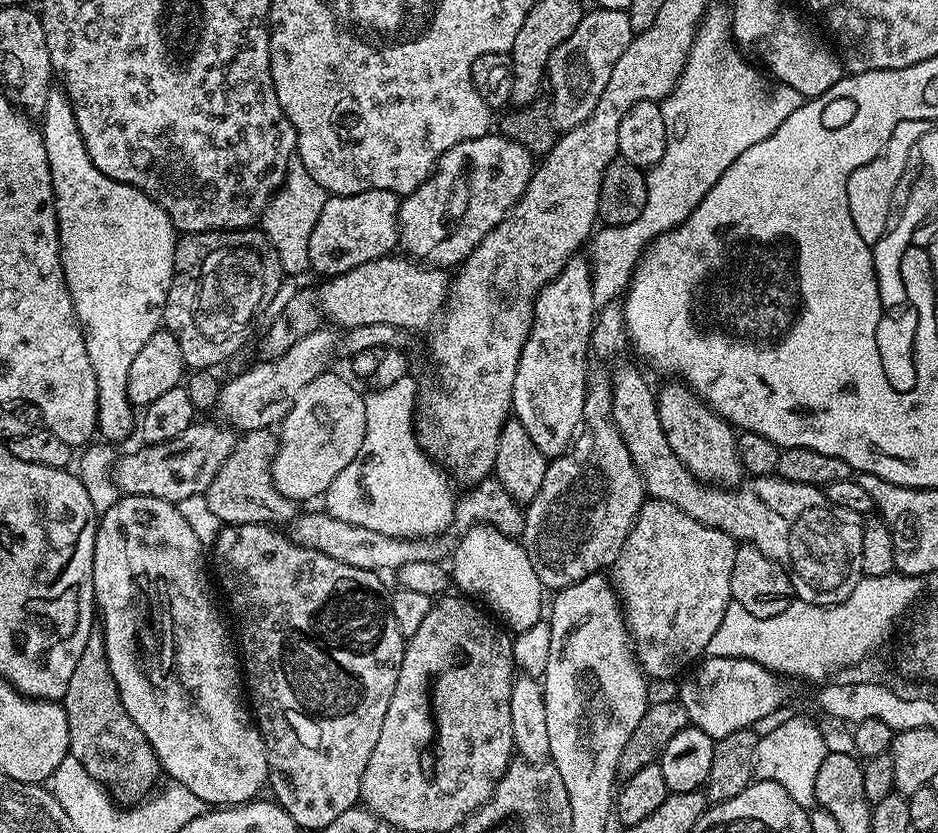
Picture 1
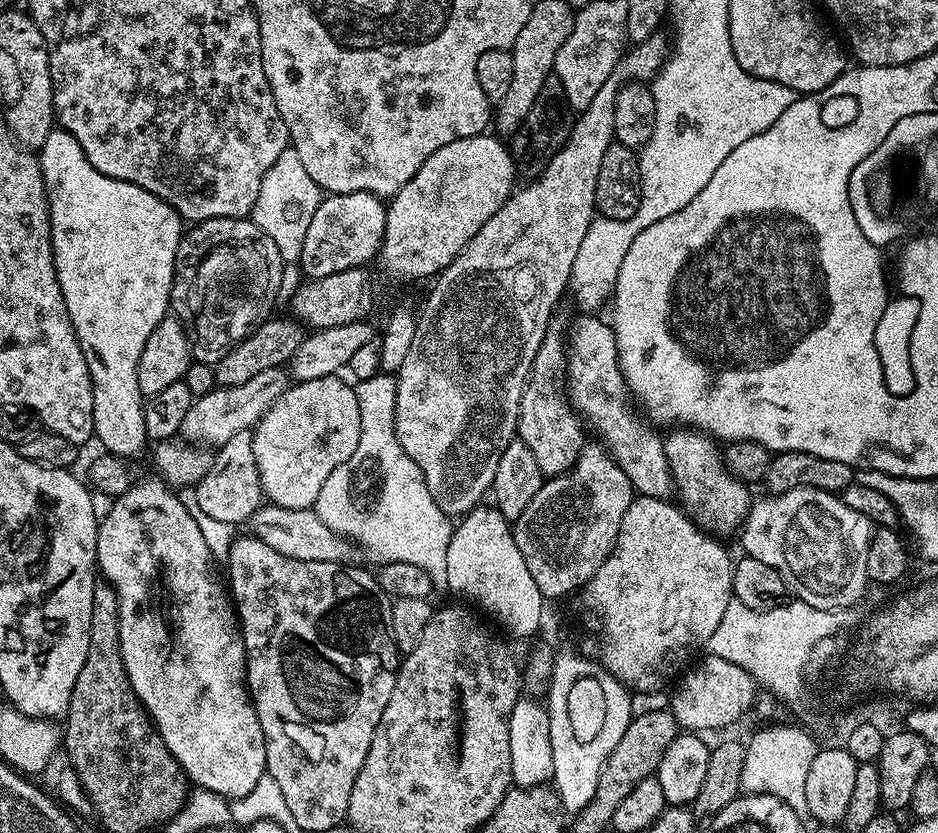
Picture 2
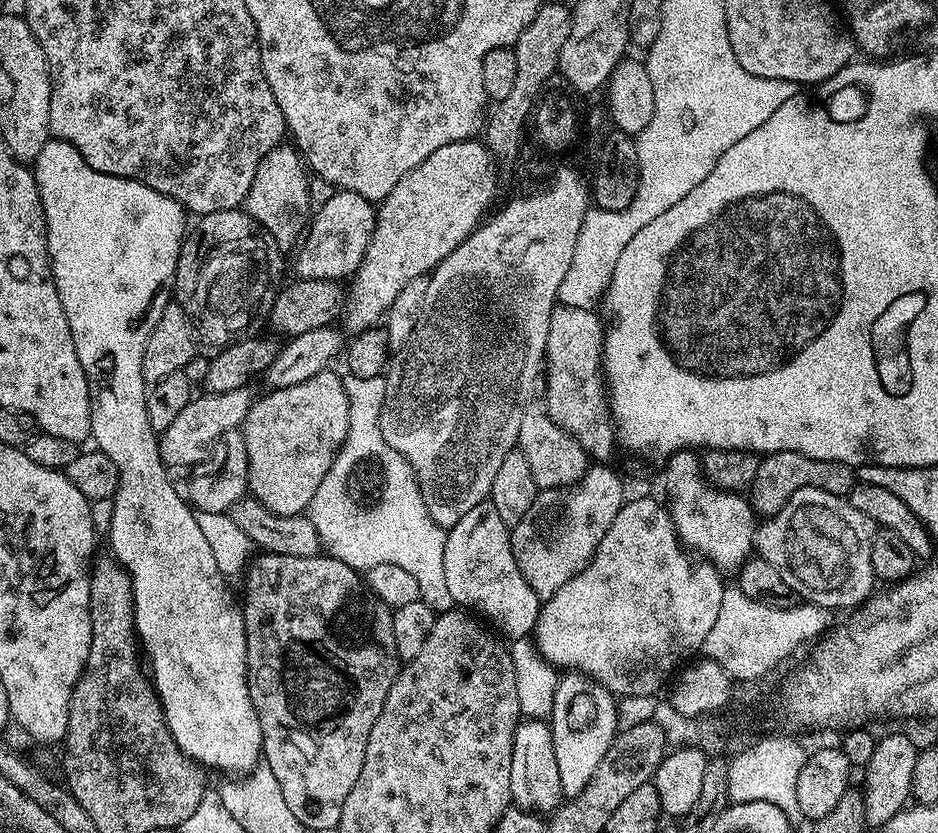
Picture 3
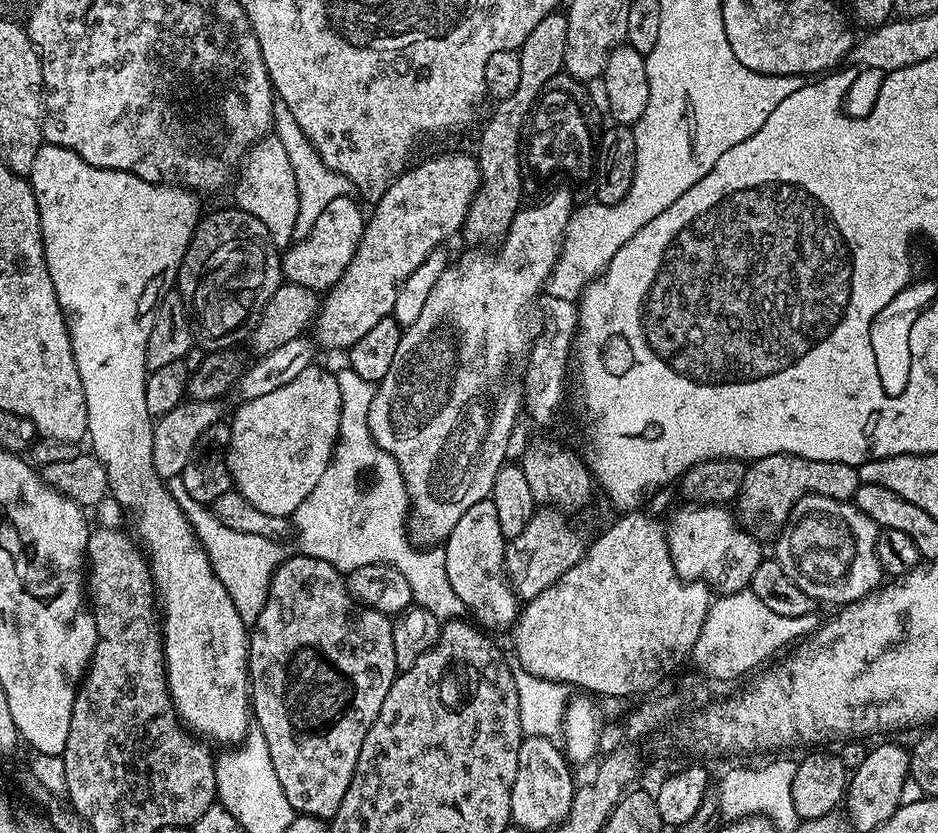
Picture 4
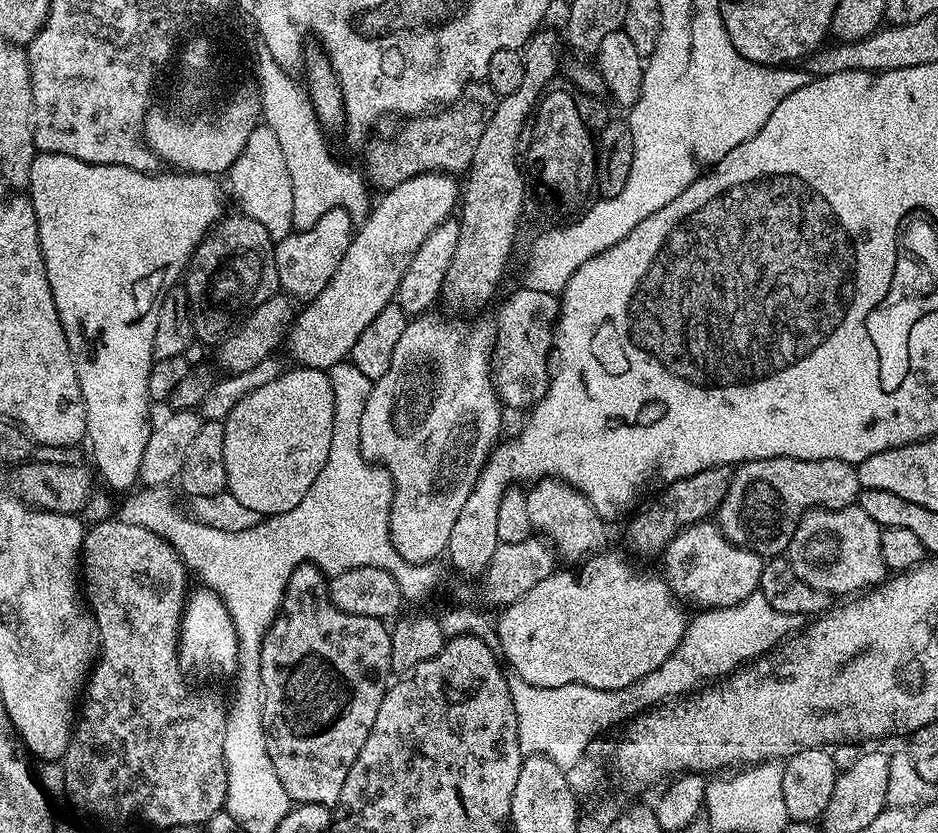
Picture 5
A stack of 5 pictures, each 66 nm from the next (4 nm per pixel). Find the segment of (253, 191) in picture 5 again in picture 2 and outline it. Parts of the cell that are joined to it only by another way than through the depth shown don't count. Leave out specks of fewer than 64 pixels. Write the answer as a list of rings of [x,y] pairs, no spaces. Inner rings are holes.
[[[291,146],[278,156],[277,161],[266,172],[266,176],[262,180],[262,190],[259,192],[258,202],[252,208],[250,219],[273,239],[286,264],[294,264],[299,261],[307,227],[310,226],[310,221],[314,218],[314,213],[323,197],[322,189],[303,169],[298,152]]]

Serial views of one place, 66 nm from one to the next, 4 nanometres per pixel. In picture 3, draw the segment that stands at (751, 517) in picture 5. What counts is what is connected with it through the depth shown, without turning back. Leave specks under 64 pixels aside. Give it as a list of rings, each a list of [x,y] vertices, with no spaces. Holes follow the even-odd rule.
[[[769,452],[758,466],[758,474],[750,489],[750,503],[757,513],[771,514],[777,512],[799,488],[817,488],[835,496],[844,496],[851,492],[857,480],[857,473],[850,464],[810,458],[797,452]]]

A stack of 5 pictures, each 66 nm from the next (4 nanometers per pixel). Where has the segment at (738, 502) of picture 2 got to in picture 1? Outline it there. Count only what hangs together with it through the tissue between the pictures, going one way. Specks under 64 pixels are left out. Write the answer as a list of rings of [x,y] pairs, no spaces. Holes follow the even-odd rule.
[[[668,382],[664,389],[655,393],[658,418],[668,433],[670,450],[678,454],[684,465],[696,475],[697,480],[713,486],[735,486],[745,475],[740,465],[736,445],[737,433],[728,421],[723,420],[715,410],[709,408],[687,384]]]

